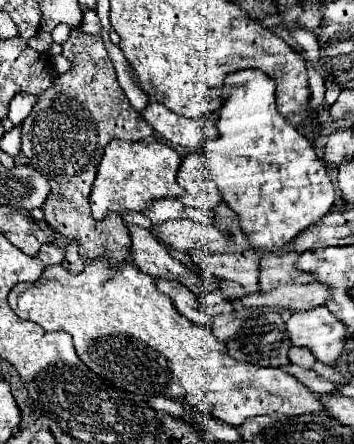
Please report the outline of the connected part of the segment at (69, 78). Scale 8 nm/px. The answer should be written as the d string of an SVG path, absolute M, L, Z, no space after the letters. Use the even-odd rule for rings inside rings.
M78 30L70 32L70 38L62 44L64 56L74 64L70 72L58 76L58 82L54 82L48 90L38 94L38 100L32 108L32 112L26 116L22 122L22 152L28 158L28 164L34 166L46 180L50 182L50 194L42 206L44 210L44 220L60 234L64 234L70 240L78 240L82 246L82 256L86 262L94 260L96 256L106 256L110 262L118 264L128 260L126 254L130 250L130 236L128 230L120 218L120 214L106 216L104 220L94 220L90 214L88 206L88 196L92 190L92 182L96 178L96 170L100 164L100 158L104 154L104 148L108 146L110 140L120 138L120 140L146 140L154 134L154 128L144 120L138 118L138 114L132 110L130 102L126 100L124 90L118 84L112 60L108 56L108 50L104 46L104 40L100 34L82 34Z

